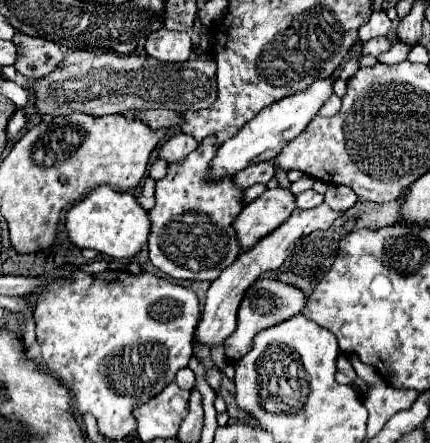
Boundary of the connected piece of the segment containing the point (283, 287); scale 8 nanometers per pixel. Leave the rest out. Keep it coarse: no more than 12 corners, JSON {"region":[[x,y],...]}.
{"region":[[269,278],[245,294],[239,328],[225,340],[225,356],[238,362],[263,328],[289,320],[305,294]]}

